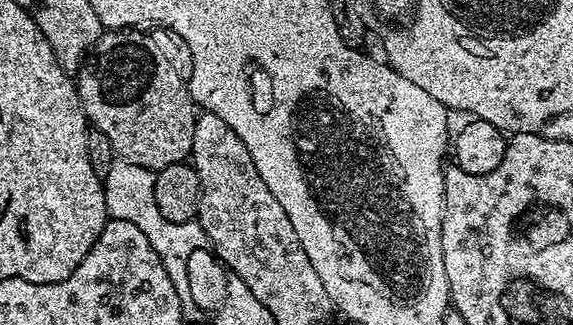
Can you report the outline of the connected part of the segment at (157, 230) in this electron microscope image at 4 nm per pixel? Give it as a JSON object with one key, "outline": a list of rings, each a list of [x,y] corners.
{"outline":[[[115,159],[108,170],[102,186],[106,215],[112,220],[132,222],[143,232],[144,238],[152,242],[152,250],[164,262],[164,270],[168,270],[168,278],[172,278],[172,286],[176,286],[176,294],[180,294],[180,302],[190,309],[199,303],[198,292],[194,286],[194,262],[196,258],[204,258],[209,262],[215,259],[214,249],[210,247],[210,239],[198,224],[197,219],[188,222],[168,222],[164,214],[160,214],[160,206],[156,206],[154,193],[154,173],[144,166],[136,166],[127,160]]]}

